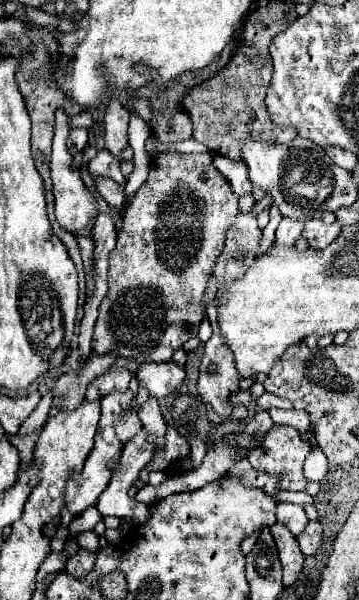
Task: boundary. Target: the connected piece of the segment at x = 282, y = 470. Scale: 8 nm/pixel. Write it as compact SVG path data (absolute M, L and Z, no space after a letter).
M273 426L267 438L249 454L253 466L253 454L257 452L255 466L261 472L279 476L281 490L305 490L307 478L303 474L303 462L311 452L309 442L303 442L299 432L291 426Z

